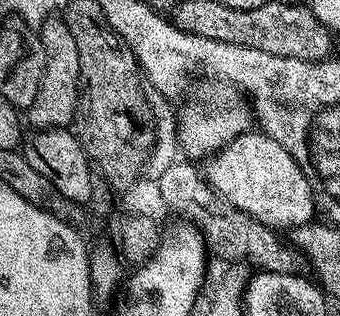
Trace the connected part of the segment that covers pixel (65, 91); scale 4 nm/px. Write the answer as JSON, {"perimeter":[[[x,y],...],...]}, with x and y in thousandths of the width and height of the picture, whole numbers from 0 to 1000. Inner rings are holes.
{"perimeter":[[[174,54],[129,60],[109,108],[132,155],[132,231],[121,244],[121,282],[109,282],[109,320],[76,342],[74,377],[103,408],[197,408],[218,392],[221,348],[232,329],[238,193],[226,180],[226,130],[215,130],[203,79]]]}

